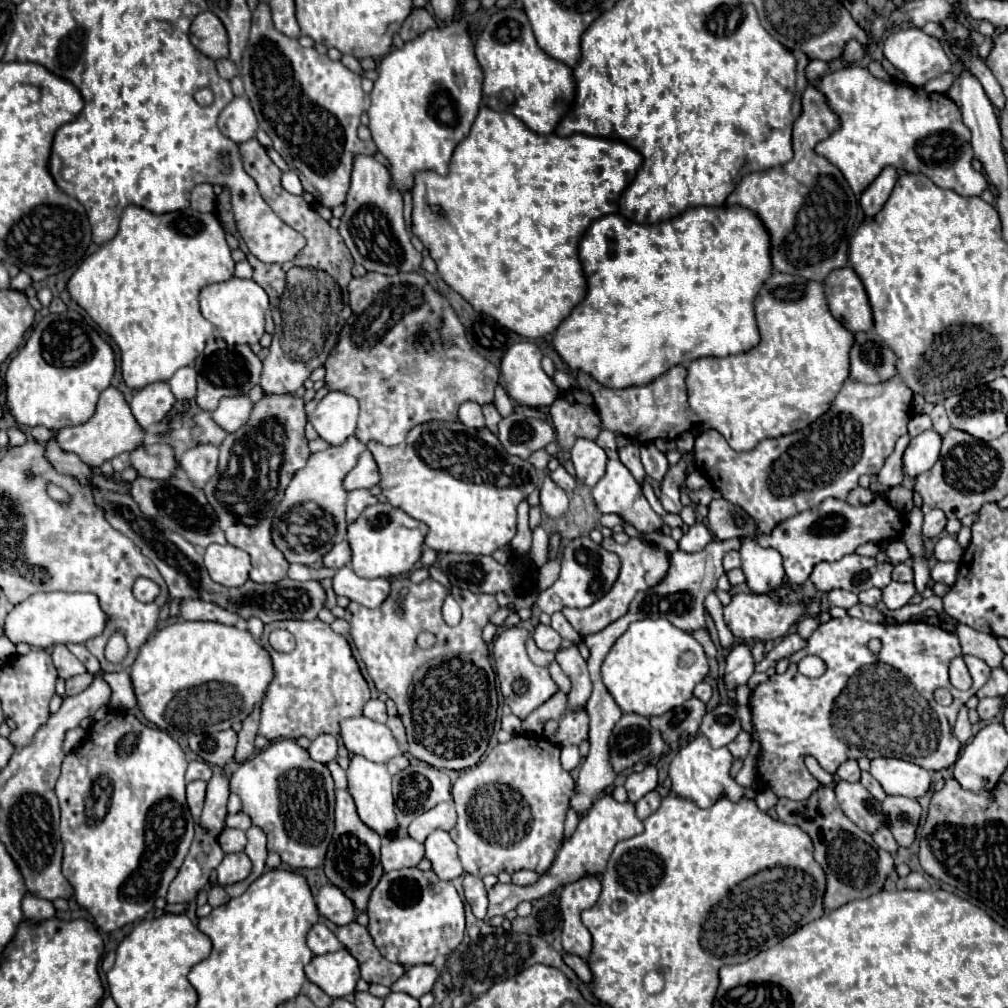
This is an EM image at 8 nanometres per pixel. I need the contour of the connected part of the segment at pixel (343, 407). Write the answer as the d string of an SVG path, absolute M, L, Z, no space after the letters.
M331 391L319 403L311 415L311 423L319 437L329 445L341 445L353 435L359 415L359 403L355 397Z

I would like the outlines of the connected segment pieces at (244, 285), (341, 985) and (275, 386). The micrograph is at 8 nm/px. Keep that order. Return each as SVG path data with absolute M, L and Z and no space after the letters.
M231 277L223 283L211 283L203 287L199 293L199 307L201 307L201 315L217 327L219 335L229 345L235 345L235 343L253 345L265 333L265 311L269 309L269 301L263 287L253 279Z
M347 949L315 955L305 967L309 981L317 983L329 997L345 997L355 991L359 979L359 963Z
M279 325L275 329L275 339L271 343L271 351L263 361L263 373L261 373L261 389L263 393L293 393L297 391L303 381L311 375L313 369L317 369L323 359L327 357L327 351L321 353L317 359L311 359L309 363L297 363L285 357L281 345L279 345Z

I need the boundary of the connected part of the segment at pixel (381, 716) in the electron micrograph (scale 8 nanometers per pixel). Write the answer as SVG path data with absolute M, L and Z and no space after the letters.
M369 699L365 709L363 709L363 715L377 721L377 723L385 723L387 721L387 711L385 711L385 703L379 701L379 699Z

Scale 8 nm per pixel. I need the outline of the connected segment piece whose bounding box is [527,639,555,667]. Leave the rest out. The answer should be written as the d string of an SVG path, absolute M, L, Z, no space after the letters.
M527 641L527 655L529 659L535 663L535 665L541 665L541 667L547 667L553 659L555 659L555 653L547 653L547 651L541 651L535 641Z

